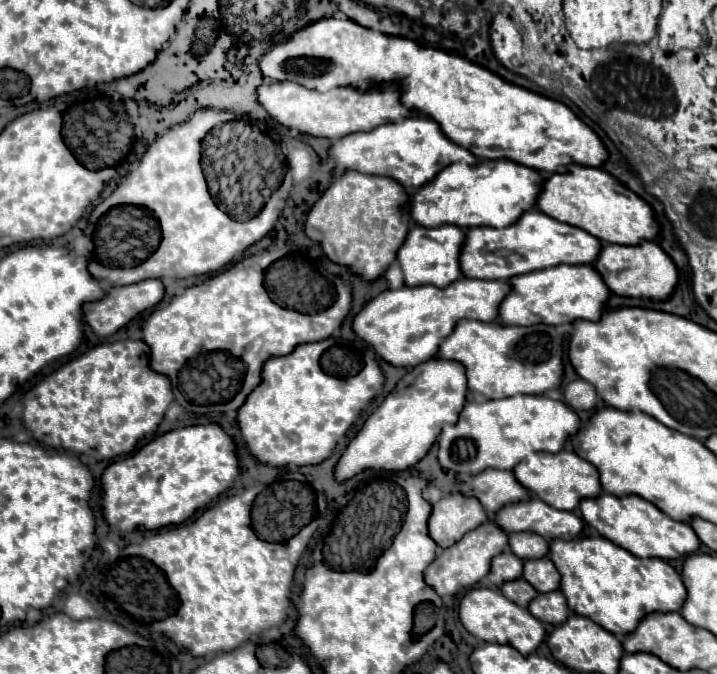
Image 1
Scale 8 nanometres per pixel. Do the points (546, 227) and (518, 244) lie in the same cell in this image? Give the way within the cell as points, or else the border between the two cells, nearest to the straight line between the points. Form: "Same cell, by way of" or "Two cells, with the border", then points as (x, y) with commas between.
Same cell, by way of (536, 239)

